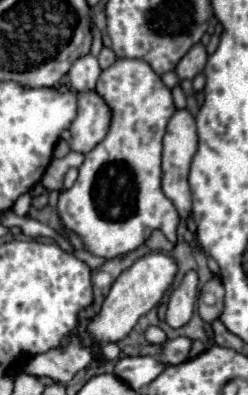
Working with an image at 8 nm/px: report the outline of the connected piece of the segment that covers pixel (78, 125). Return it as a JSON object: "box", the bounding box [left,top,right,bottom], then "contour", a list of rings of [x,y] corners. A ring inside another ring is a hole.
{"box":[70,92,112,152],"contour":[[[76,92],[78,114],[70,124],[70,148],[74,152],[90,152],[108,132],[112,110],[96,92]]]}

